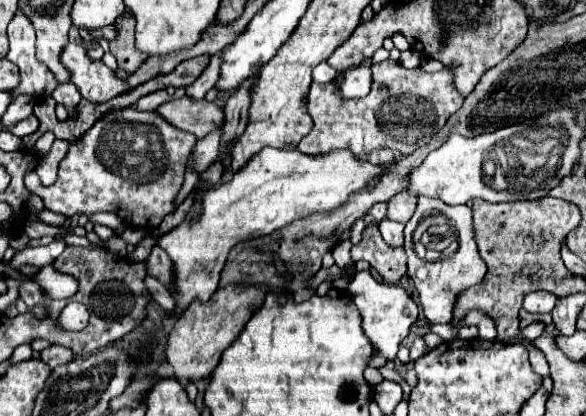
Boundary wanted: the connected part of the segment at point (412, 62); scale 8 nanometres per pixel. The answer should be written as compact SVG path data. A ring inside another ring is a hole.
M409 48L409 50L401 52L399 62L401 62L405 68L417 68L417 66L421 64L421 54L419 54L419 52L415 52L413 48Z

